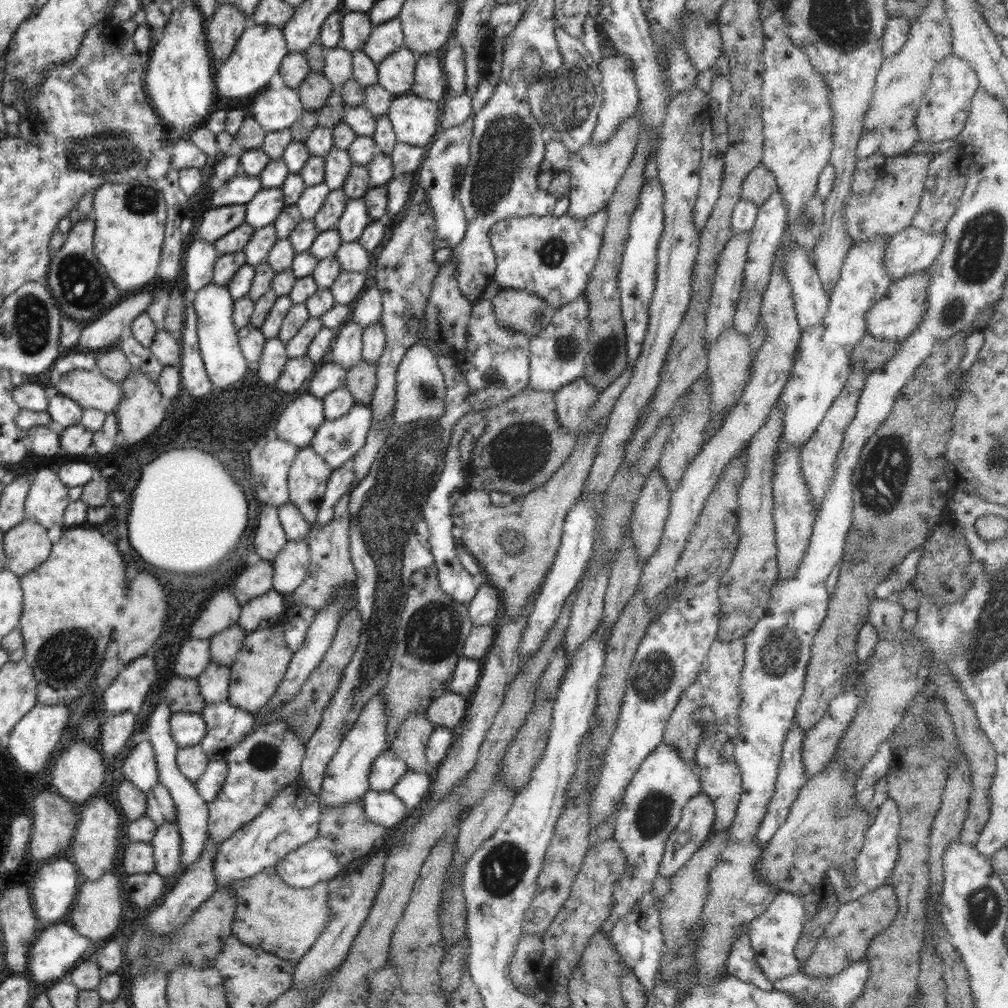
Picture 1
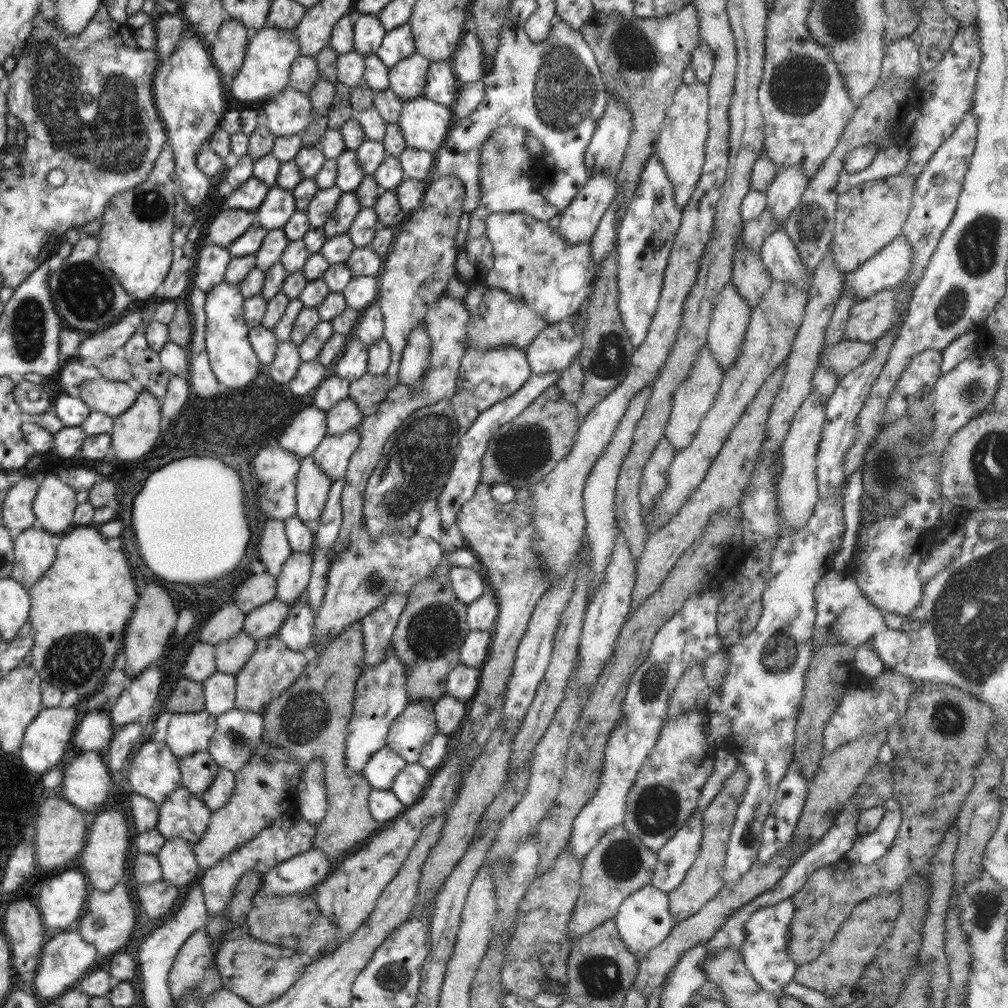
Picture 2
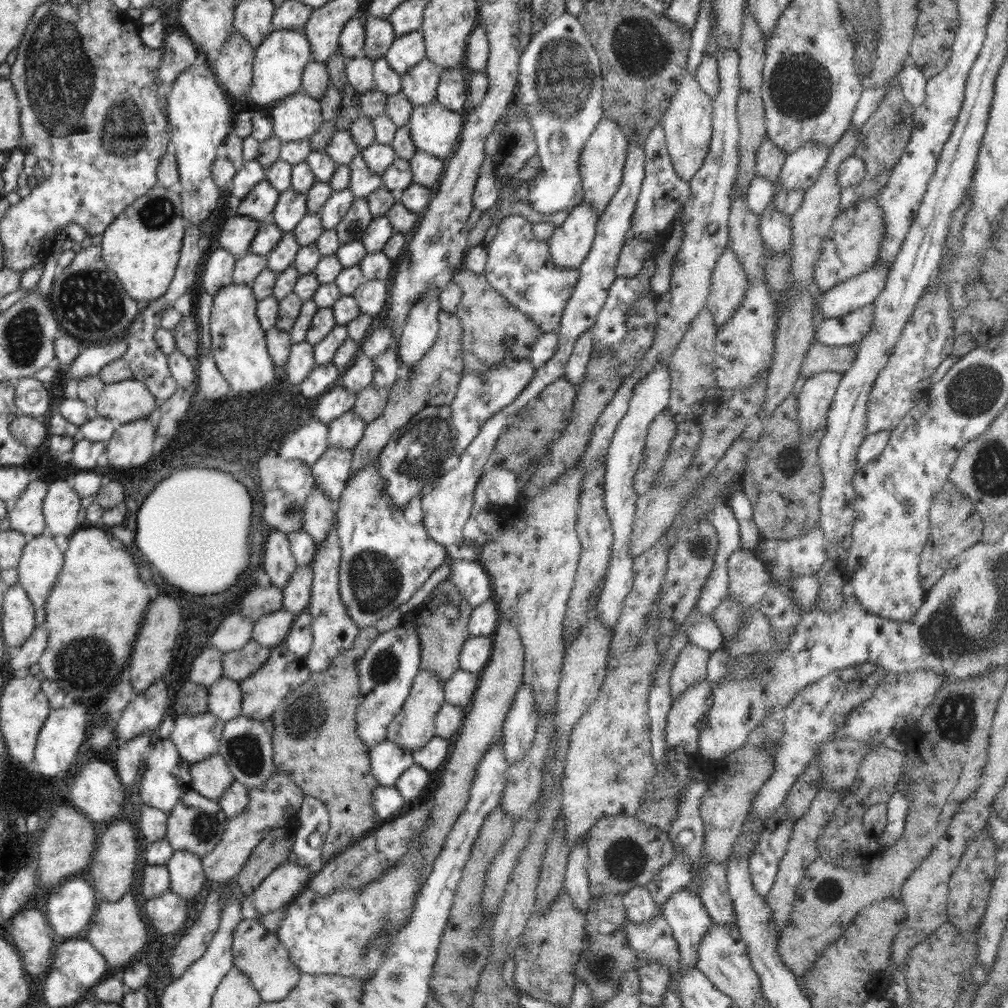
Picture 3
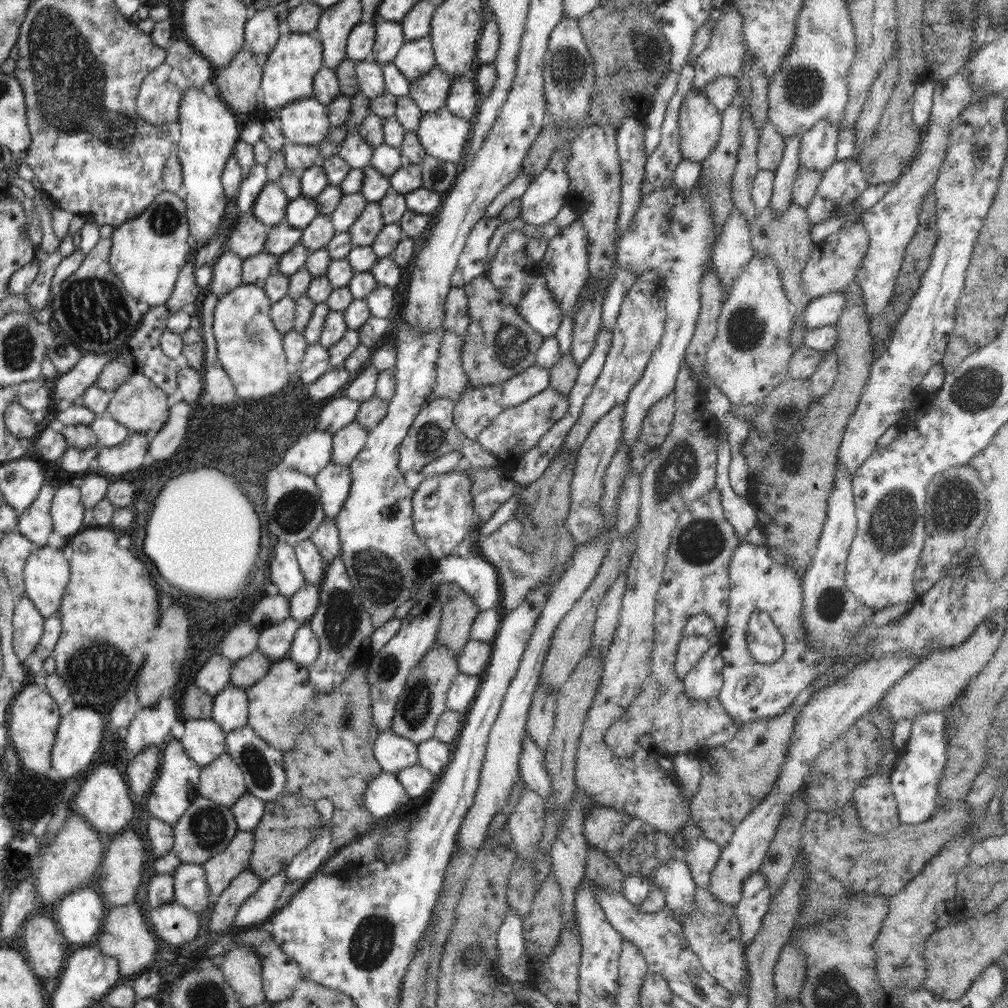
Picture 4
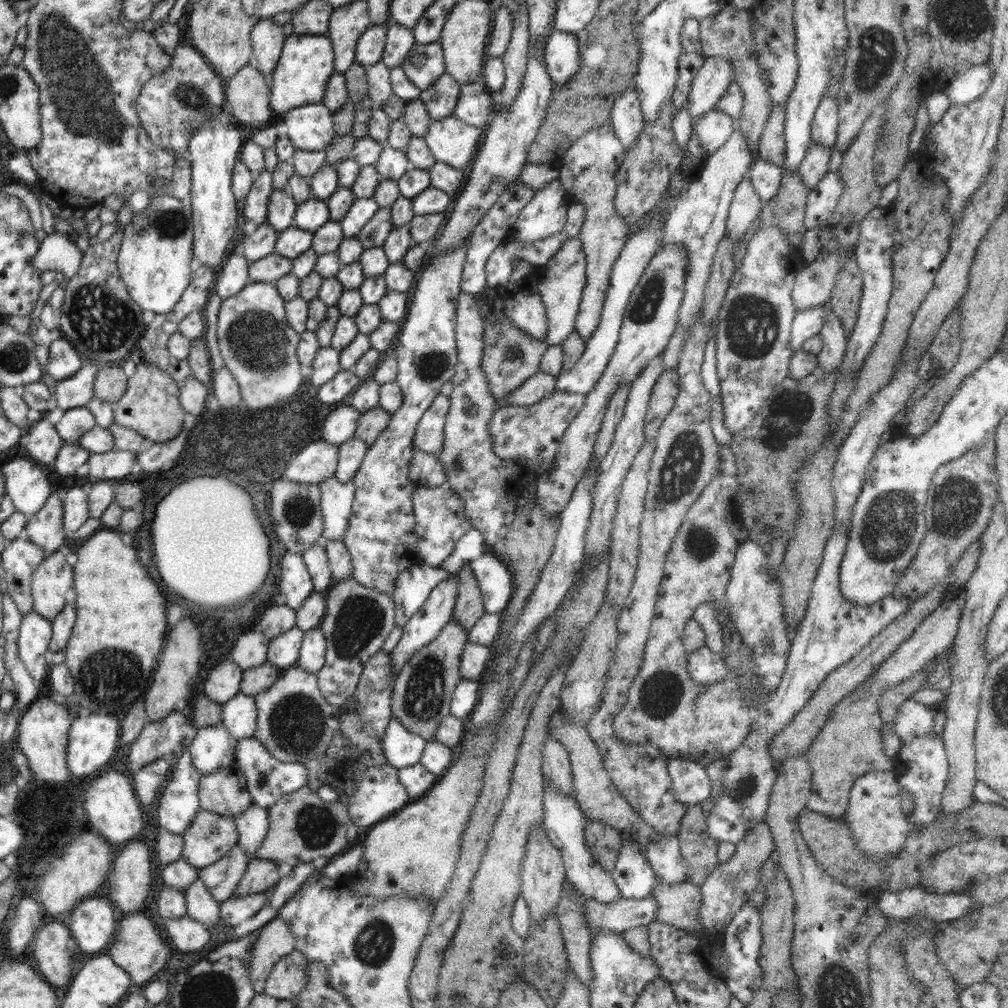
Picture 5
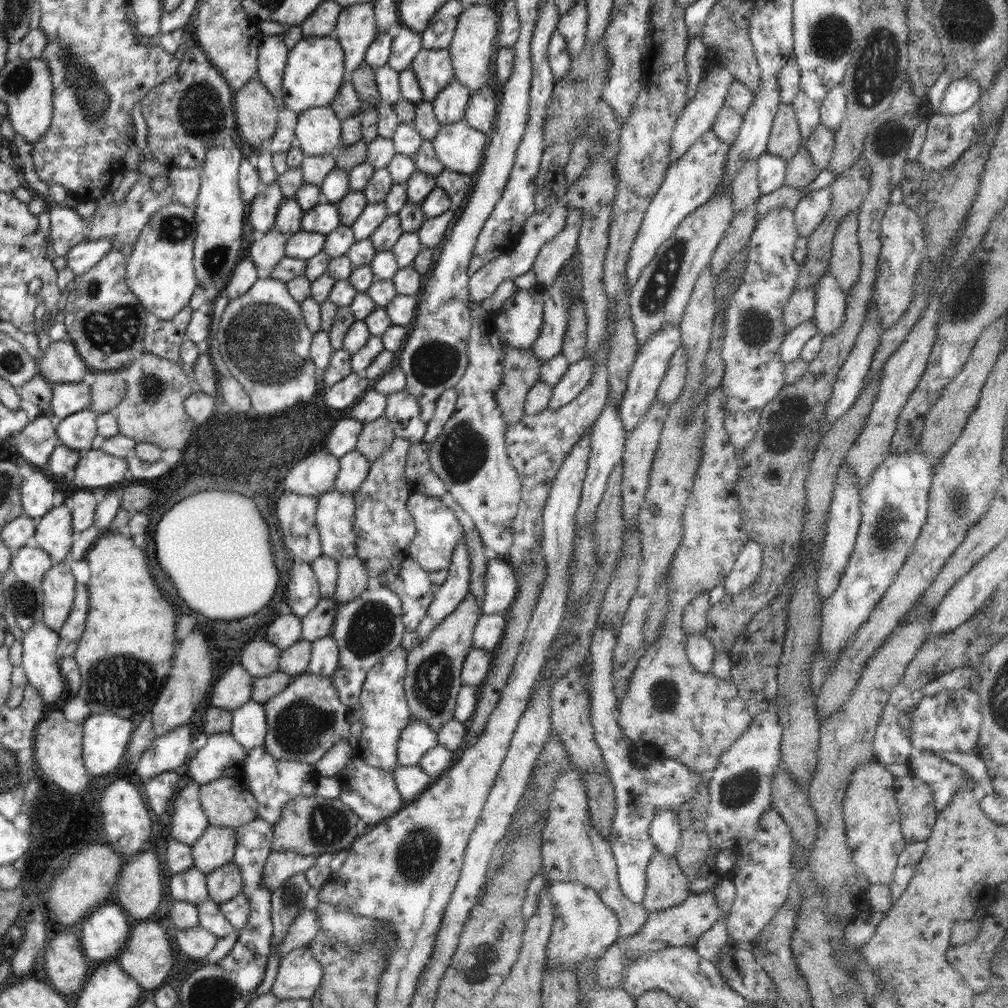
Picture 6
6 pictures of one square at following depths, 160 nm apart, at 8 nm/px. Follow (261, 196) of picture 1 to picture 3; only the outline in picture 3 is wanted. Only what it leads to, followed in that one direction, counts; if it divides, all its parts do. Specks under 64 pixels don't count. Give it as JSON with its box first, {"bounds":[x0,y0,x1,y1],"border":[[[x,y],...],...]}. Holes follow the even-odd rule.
{"bounds":[274,187,308,233],"border":[[[292,187],[279,193],[278,204],[274,208],[275,224],[283,232],[293,233],[298,222],[308,212],[307,193],[296,192]]]}

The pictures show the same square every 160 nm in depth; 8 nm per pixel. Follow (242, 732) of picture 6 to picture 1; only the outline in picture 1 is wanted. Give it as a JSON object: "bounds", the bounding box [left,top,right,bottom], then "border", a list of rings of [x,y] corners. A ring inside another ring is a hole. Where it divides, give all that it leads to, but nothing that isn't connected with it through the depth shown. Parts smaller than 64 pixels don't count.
{"bounds":[195,660,230,704],"border":[[[212,660],[206,665],[202,674],[195,678],[205,704],[218,704],[218,702],[226,702],[228,700],[229,676],[230,669],[226,665],[219,665],[212,662]]]}

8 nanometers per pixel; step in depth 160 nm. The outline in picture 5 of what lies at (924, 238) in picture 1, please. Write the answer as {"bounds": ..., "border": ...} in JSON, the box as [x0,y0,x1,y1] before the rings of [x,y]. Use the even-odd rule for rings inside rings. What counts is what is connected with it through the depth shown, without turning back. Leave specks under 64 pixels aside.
{"bounds":[790,305,827,350],"border":[[[825,305],[817,306],[803,311],[796,311],[793,318],[790,334],[790,350],[801,350],[802,344],[808,338],[817,336],[825,321],[827,308]]]}

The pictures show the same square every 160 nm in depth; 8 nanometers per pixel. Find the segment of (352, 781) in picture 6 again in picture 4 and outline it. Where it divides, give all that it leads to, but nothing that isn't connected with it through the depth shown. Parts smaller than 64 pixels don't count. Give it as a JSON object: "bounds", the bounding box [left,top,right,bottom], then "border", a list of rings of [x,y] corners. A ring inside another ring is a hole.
{"bounds":[364,771,408,820],"border":[[[384,771],[373,778],[364,791],[365,807],[376,820],[394,814],[408,799],[396,775]]]}

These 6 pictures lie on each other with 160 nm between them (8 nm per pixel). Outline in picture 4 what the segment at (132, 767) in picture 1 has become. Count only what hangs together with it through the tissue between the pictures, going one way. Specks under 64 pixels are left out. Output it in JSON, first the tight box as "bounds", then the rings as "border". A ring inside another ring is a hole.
{"bounds":[146,738,201,828],"border":[[[174,738],[168,741],[165,744],[165,748],[162,749],[161,760],[158,776],[153,781],[150,792],[146,794],[146,808],[152,817],[159,818],[162,822],[174,828],[183,812],[199,795],[198,783],[201,768],[186,754],[182,743]]]}

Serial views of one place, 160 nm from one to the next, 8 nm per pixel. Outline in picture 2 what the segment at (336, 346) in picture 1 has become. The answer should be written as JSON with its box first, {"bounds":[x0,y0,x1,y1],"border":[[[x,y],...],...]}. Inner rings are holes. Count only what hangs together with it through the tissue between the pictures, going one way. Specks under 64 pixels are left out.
{"bounds":[336,334,368,383],"border":[[[354,334],[350,335],[342,356],[336,362],[336,374],[351,383],[368,373],[368,348]]]}

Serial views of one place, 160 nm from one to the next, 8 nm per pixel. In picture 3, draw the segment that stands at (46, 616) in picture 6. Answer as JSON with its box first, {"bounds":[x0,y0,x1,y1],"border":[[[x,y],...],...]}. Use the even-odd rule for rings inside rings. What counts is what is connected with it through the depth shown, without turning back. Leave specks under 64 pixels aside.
{"bounds":[18,533,64,628],"border":[[[47,533],[28,538],[18,565],[18,584],[34,605],[34,628],[43,624],[45,604],[64,564],[63,553]]]}

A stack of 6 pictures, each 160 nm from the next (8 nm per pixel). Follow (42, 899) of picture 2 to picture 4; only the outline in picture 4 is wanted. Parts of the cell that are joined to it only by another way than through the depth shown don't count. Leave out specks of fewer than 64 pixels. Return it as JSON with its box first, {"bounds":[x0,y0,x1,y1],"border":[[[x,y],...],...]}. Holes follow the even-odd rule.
{"bounds":[57,885,108,946],"border":[[[92,885],[65,894],[58,904],[57,925],[68,940],[76,946],[93,945],[98,937],[103,916],[108,905]]]}

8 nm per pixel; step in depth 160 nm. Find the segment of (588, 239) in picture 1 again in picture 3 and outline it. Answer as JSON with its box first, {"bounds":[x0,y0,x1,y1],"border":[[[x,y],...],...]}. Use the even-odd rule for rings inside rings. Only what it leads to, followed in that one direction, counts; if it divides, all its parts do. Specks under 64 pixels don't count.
{"bounds":[482,216,579,333],"border":[[[506,216],[487,246],[487,264],[482,275],[486,282],[510,304],[526,313],[543,333],[560,330],[564,309],[578,283],[579,270],[556,268],[547,242],[534,239],[533,225],[522,216]]]}

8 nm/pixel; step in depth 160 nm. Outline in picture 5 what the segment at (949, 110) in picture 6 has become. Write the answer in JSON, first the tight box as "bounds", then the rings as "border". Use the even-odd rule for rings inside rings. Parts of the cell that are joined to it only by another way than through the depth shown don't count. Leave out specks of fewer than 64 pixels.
{"bounds":[946,63,993,104],"border":[[[988,63],[974,65],[958,73],[946,86],[948,98],[956,104],[980,98],[993,80],[993,70]]]}

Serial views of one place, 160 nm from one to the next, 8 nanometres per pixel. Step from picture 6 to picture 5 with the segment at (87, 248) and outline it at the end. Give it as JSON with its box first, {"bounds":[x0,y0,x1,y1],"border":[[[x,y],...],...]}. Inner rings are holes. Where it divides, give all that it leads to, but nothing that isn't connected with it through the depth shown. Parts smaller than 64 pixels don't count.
{"bounds":[33,234,83,280],"border":[[[48,234],[33,258],[34,269],[40,273],[46,270],[58,271],[69,280],[82,266],[83,255],[76,242],[64,235]]]}

